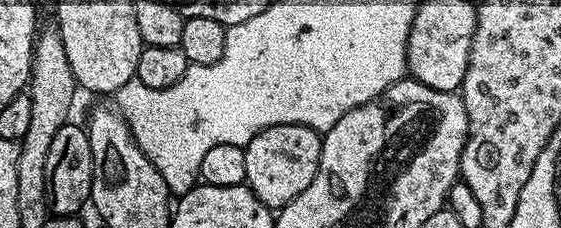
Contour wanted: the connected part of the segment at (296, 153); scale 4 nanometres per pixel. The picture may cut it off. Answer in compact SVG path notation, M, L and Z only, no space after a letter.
M275 125L260 131L245 149L247 157L247 177L245 183L253 190L255 197L263 201L270 209L285 207L311 181L315 181L315 173L319 169L322 136L310 127L303 125Z

